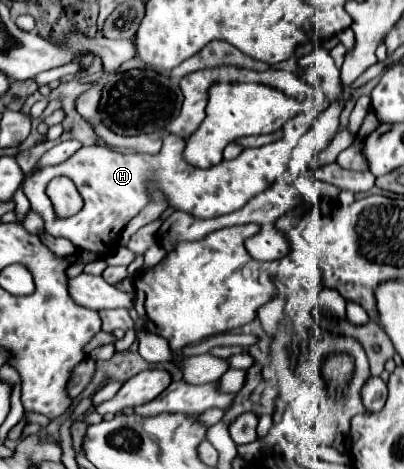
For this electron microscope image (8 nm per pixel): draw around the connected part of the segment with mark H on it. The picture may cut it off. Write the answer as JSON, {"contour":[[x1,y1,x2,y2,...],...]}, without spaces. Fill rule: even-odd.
{"contour":[[164,132,164,146,156,156,150,154,122,154,106,146,84,146,66,162,56,166,44,166,34,170,24,180,24,194,30,202,30,210,44,220,44,232,54,238,66,238,80,252,96,252,102,256,112,254,118,248,122,228,138,216,150,202,152,192,160,192,166,198,168,208,188,212,196,218,216,218,242,208,252,196,272,186,288,166,288,144,284,140,266,144,262,148,248,148,236,160,222,160,222,164,210,170,196,168,184,160,184,138],[54,176,68,176,80,192,84,206,70,218,60,218,46,194,46,186]]}

